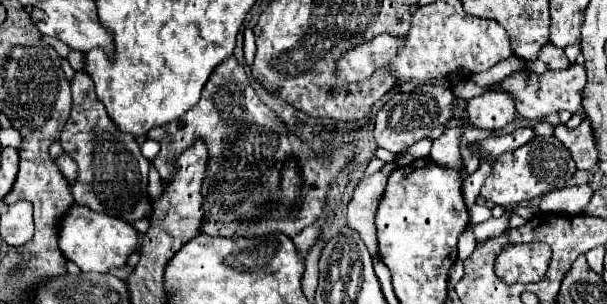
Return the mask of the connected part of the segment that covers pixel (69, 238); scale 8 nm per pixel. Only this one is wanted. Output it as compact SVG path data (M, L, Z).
M76 203L68 209L68 213L64 213L58 223L58 247L62 255L72 259L82 271L108 273L112 267L122 267L126 265L126 259L132 249L136 249L136 245L138 233L130 223L114 219L106 213L90 211L90 207L82 207Z

